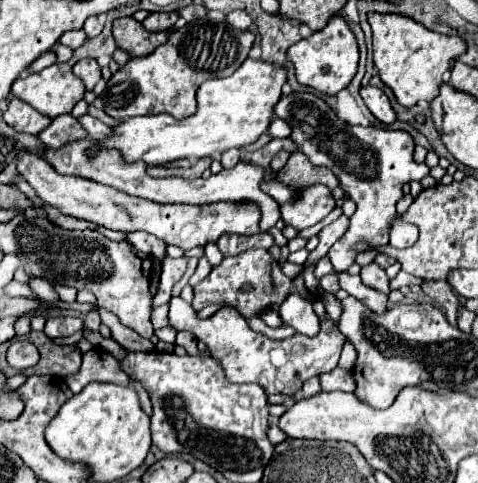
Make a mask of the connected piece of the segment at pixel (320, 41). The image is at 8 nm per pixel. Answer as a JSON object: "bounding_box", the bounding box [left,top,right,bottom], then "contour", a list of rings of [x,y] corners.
{"bounding_box":[289,16,359,96],"contour":[[[335,16],[323,30],[311,34],[309,38],[303,38],[289,50],[289,62],[295,66],[295,74],[299,84],[309,86],[317,92],[323,92],[327,96],[337,96],[347,84],[353,80],[357,72],[359,62],[359,50],[353,32],[349,30],[347,22],[341,16]]]}

